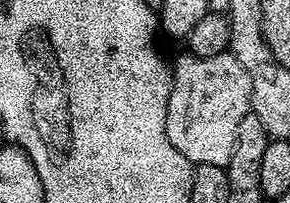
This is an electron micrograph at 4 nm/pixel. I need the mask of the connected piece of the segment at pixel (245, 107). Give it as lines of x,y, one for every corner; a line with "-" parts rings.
183,53
172,63
168,113
164,116
164,130
171,147
177,149
187,163
226,167
232,149
236,149
240,121
251,114
251,97
252,81
234,55
196,57

